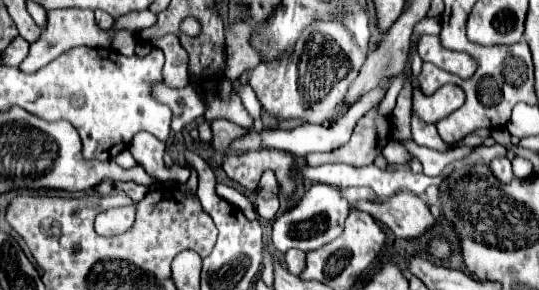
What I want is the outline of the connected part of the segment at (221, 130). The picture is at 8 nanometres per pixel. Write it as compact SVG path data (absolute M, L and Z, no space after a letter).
M215 120L211 122L211 132L213 132L213 140L211 140L211 146L215 152L219 152L221 156L225 156L229 144L237 138L243 138L247 134L245 128L241 126L235 126L233 122L227 122L227 120Z

